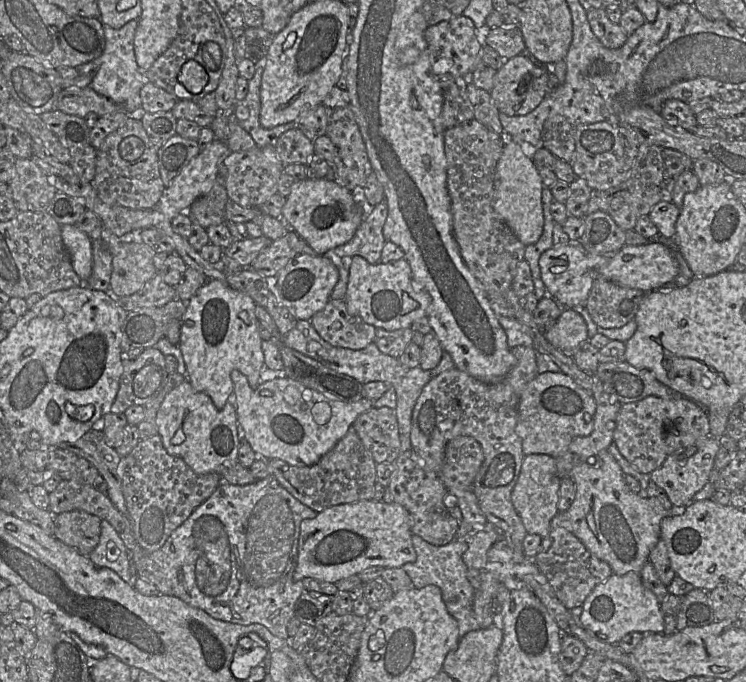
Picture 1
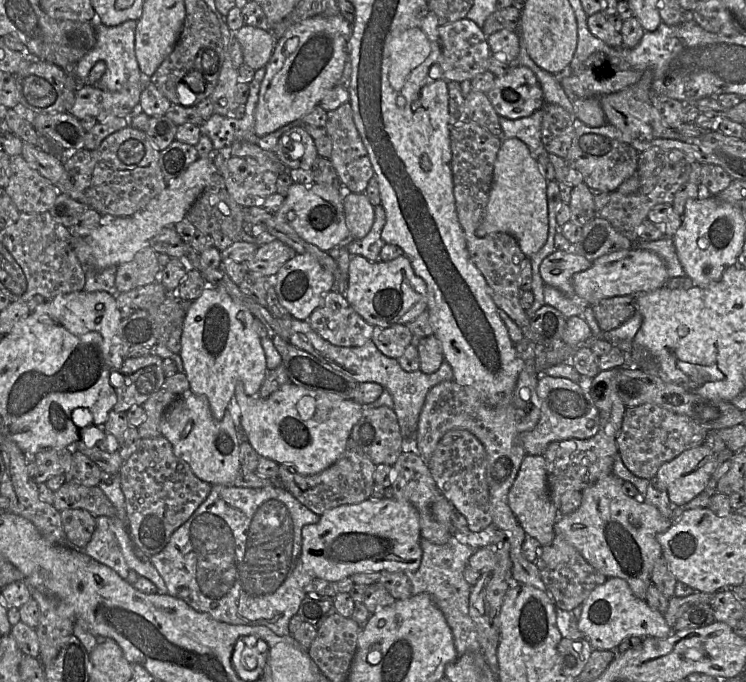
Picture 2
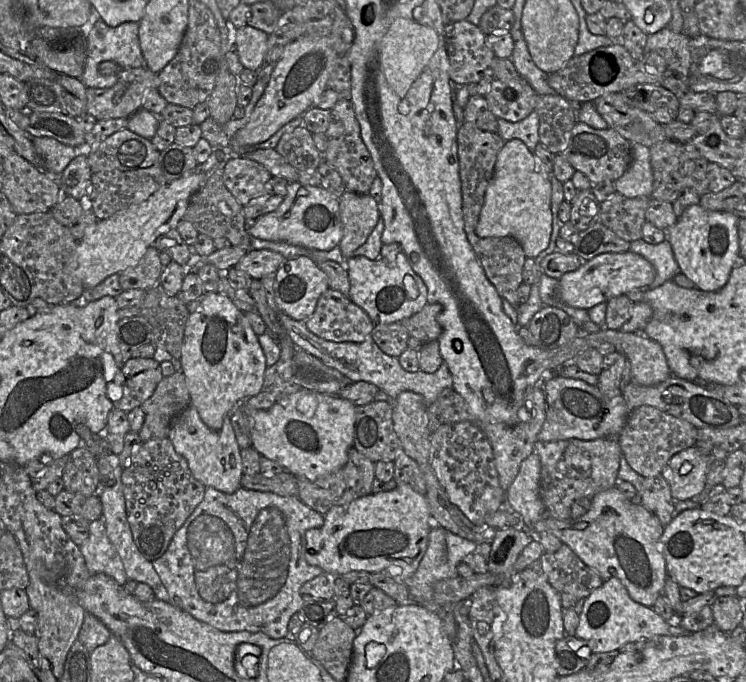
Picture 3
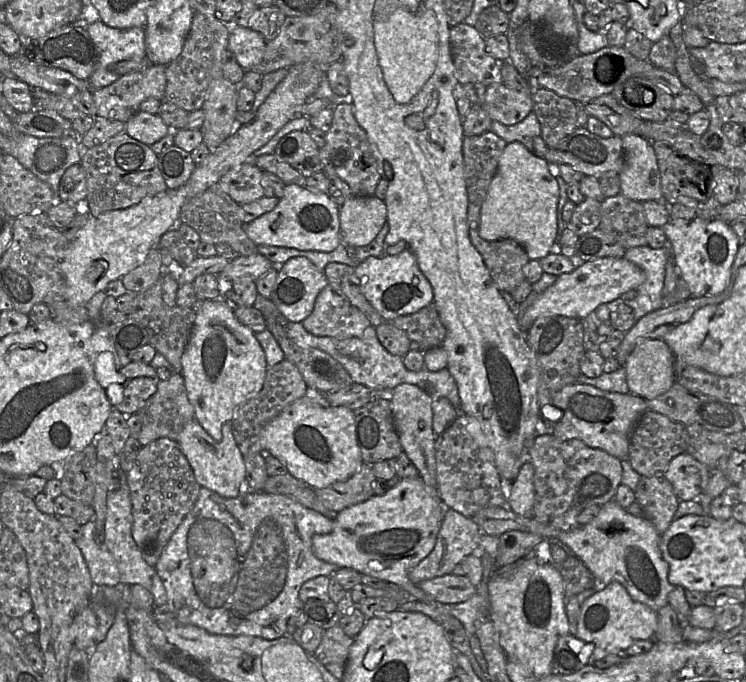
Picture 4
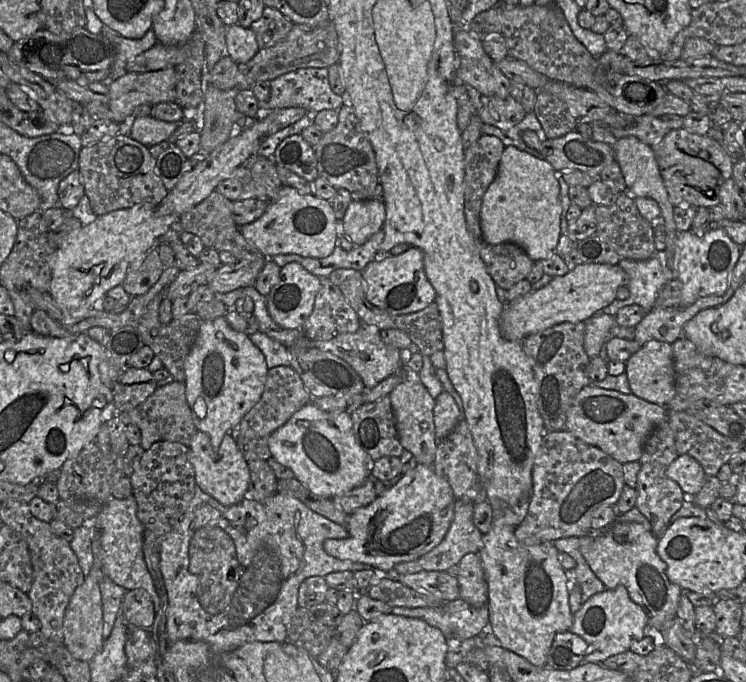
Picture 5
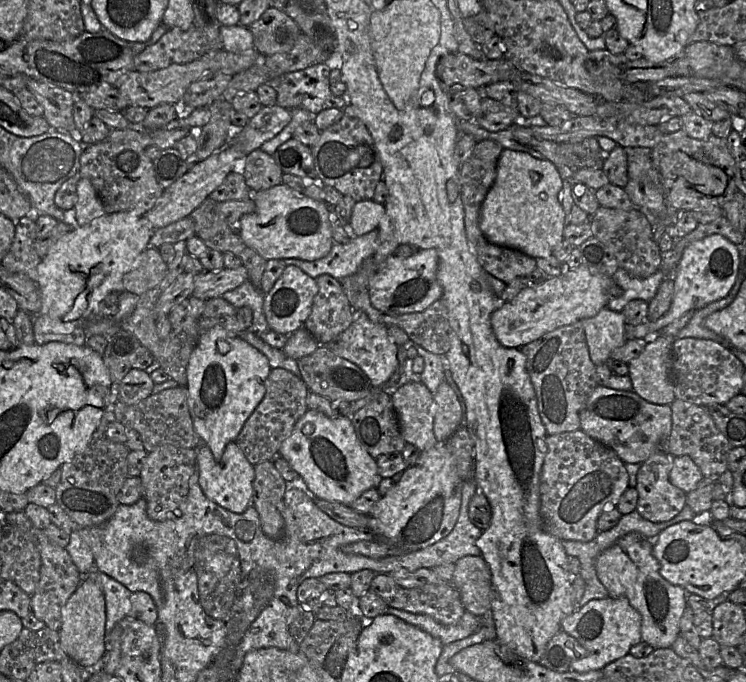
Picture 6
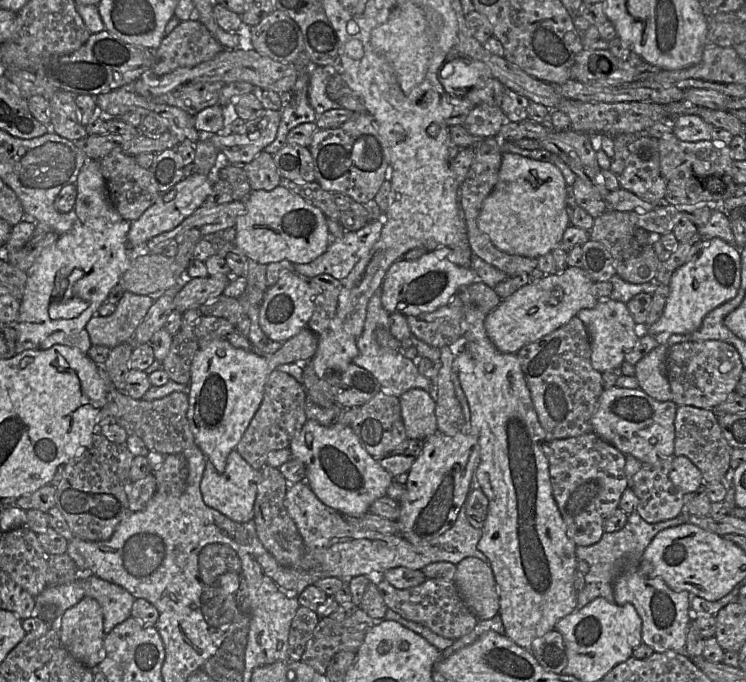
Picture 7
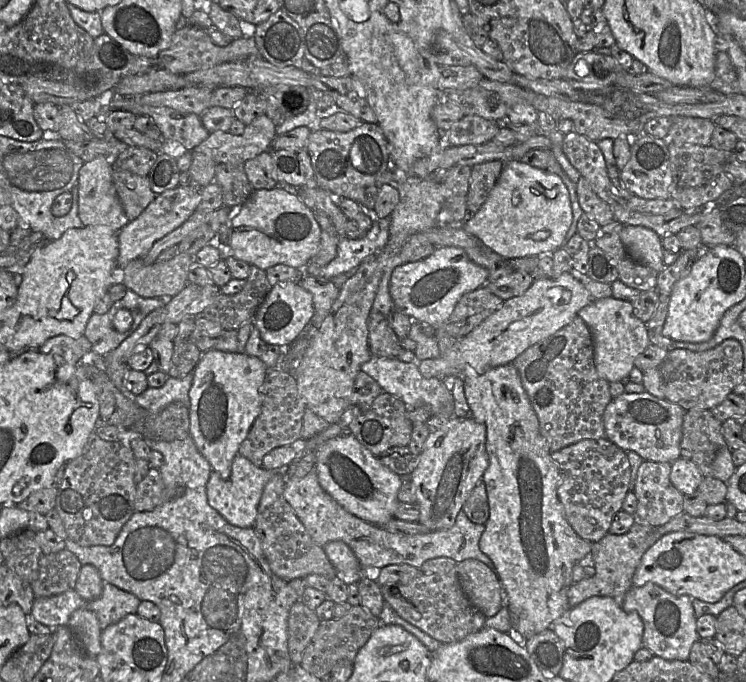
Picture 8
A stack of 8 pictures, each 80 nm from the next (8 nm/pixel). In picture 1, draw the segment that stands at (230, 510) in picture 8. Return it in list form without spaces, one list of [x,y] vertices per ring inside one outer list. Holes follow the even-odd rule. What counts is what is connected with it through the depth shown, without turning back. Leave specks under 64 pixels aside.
[[[186,379],[165,396],[156,414],[156,425],[166,451],[180,457],[195,473],[205,474],[239,462],[236,416],[235,394],[228,397],[223,409],[218,409],[208,394],[194,390]]]

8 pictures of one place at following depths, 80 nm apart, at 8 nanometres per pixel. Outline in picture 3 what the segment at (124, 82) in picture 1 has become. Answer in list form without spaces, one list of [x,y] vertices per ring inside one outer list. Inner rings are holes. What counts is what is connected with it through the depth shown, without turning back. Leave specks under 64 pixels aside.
[[[102,19],[98,20],[90,30],[88,37],[87,58],[84,72],[80,78],[87,88],[111,88],[117,83],[118,75],[103,76],[98,71],[98,65],[104,61],[117,63],[121,70],[145,66],[145,60],[139,42],[139,23],[124,22],[117,27],[108,26]]]

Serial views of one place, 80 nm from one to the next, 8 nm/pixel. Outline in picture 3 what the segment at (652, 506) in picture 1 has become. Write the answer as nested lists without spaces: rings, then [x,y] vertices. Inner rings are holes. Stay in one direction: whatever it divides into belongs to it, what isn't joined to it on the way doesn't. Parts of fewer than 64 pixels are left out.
[[[617,486],[595,494],[591,501],[588,512],[577,519],[558,520],[546,517],[536,522],[533,529],[527,529],[521,515],[512,510],[505,498],[499,510],[486,516],[485,527],[495,530],[514,527],[524,531],[548,532],[570,547],[604,581],[619,579],[635,602],[652,607],[661,596],[668,577],[660,542],[665,527],[642,504],[633,504],[627,499]]]

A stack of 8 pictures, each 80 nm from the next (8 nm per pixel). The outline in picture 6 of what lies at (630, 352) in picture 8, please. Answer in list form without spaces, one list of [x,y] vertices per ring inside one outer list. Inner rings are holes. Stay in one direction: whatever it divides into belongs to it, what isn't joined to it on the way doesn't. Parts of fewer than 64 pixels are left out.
[[[604,307],[598,314],[580,321],[586,337],[589,355],[595,365],[607,363],[612,352],[626,342],[625,317]]]

